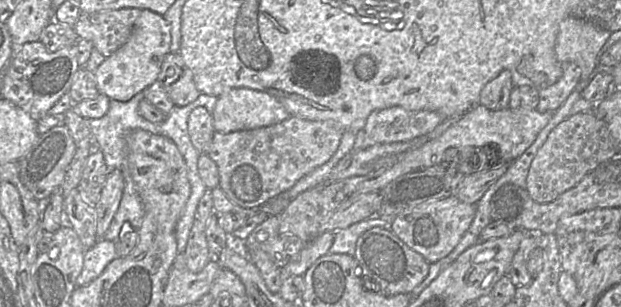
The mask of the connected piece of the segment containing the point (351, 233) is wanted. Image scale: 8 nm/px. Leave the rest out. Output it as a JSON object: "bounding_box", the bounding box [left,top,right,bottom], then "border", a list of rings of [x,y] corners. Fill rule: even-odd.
{"bounding_box":[329,215,391,256],"border":[[[375,215],[366,220],[354,223],[351,226],[334,232],[333,244],[329,254],[347,254],[353,256],[355,253],[358,238],[367,230],[373,227],[390,228],[391,220],[384,220]]]}

